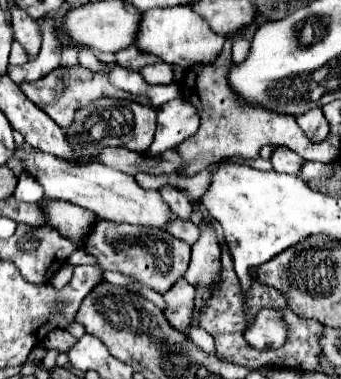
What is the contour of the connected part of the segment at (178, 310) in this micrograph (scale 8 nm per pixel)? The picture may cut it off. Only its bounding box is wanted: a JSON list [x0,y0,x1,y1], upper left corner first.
[163,279,195,335]

